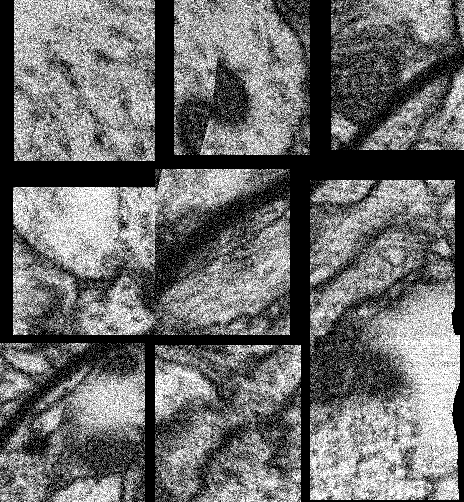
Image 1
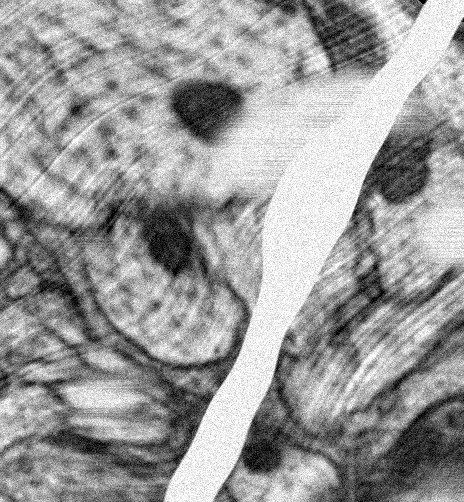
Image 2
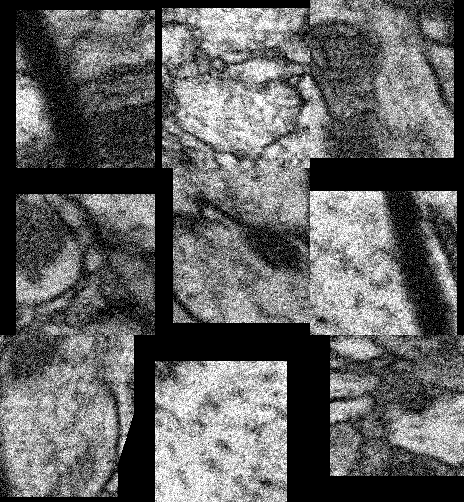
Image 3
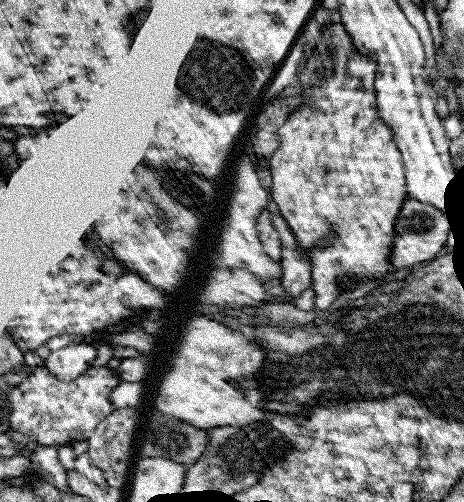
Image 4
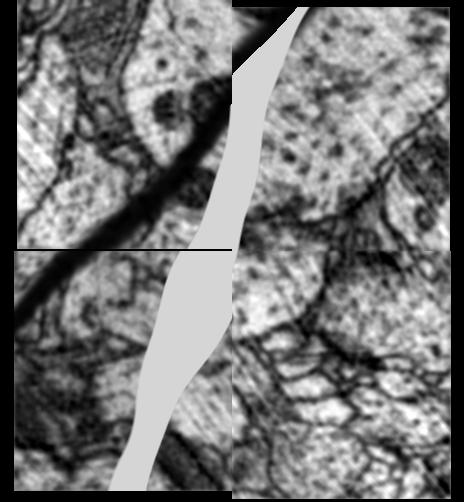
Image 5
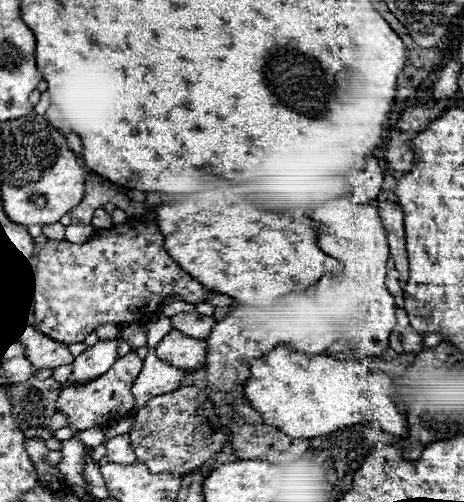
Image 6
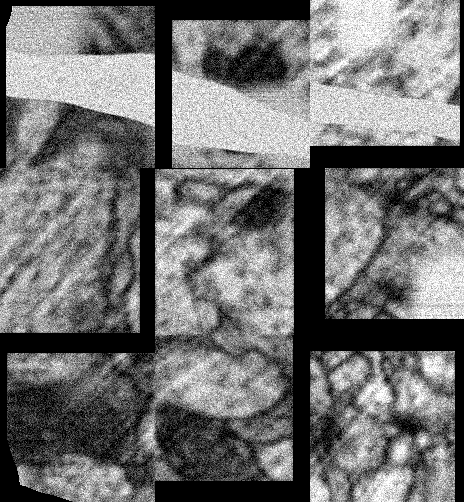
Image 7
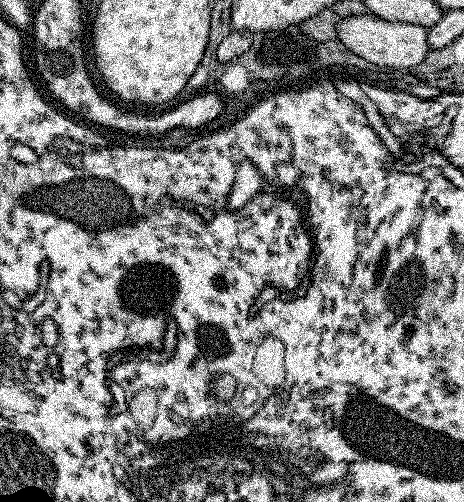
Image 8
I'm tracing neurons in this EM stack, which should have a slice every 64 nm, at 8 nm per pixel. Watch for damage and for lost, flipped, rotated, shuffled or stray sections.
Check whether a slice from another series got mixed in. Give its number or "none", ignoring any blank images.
8

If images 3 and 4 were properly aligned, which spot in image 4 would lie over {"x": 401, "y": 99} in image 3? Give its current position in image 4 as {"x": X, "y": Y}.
{"x": 359, "y": 0}

